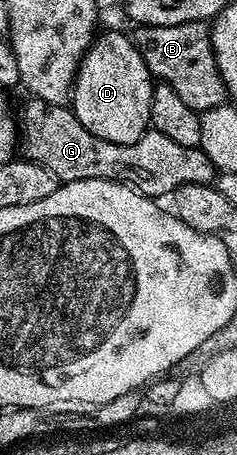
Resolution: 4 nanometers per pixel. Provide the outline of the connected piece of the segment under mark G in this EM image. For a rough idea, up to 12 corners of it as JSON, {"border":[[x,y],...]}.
{"border":[[27,99],[20,152],[59,182],[116,180],[143,196],[213,185],[200,147],[153,130],[96,138],[66,104]]}

